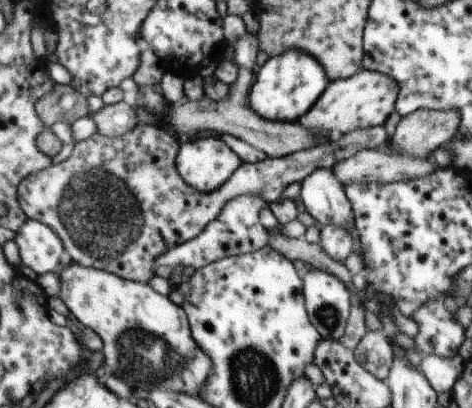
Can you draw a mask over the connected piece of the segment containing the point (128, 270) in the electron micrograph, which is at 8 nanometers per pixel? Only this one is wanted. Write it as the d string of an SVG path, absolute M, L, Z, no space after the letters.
M140 122L124 136L106 137L96 132L78 141L67 161L29 176L19 186L18 199L30 220L43 222L59 235L71 260L148 284L156 261L178 245L199 237L234 197L258 195L272 204L292 183L300 184L316 169L331 168L361 150L379 150L385 142L383 124L356 129L287 157L244 163L222 189L200 193L186 185L176 169L181 139Z

